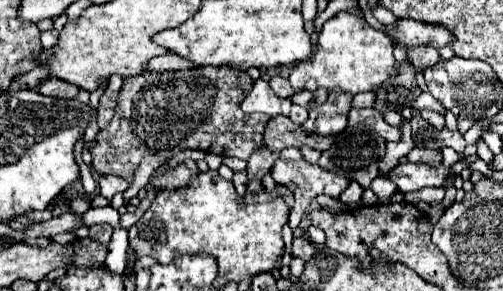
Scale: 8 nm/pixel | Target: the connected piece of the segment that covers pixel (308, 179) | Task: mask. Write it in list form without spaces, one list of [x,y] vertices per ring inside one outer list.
[[[303,158],[295,160],[295,162],[277,160],[271,176],[277,184],[285,184],[287,188],[293,190],[295,203],[288,216],[288,223],[292,231],[299,226],[305,208],[311,204],[311,200],[315,196],[325,194],[325,196],[337,198],[351,182],[349,178],[331,174],[331,172],[323,170],[319,164],[309,164]]]

